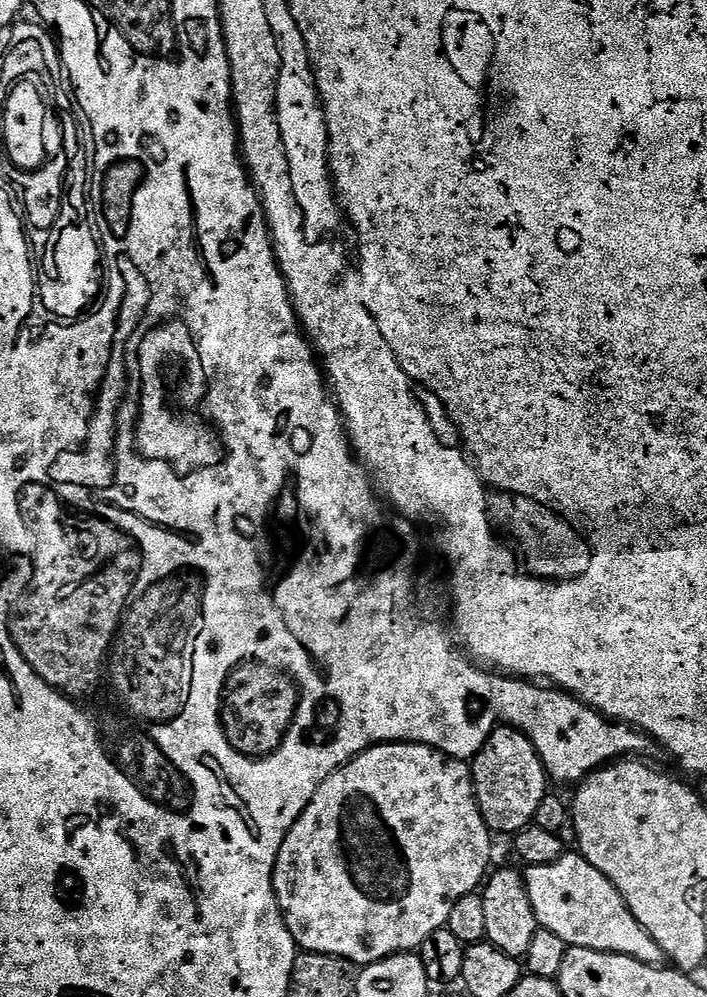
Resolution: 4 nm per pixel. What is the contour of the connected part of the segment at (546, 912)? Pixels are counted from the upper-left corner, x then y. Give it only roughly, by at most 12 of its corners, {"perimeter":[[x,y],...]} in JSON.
{"perimeter":[[579,854],[523,873],[540,928],[657,966],[663,950]]}

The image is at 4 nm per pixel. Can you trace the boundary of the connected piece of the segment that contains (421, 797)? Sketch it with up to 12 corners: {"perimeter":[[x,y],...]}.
{"perimeter":[[375,744],[288,832],[297,949],[408,954],[485,883],[471,767]]}

